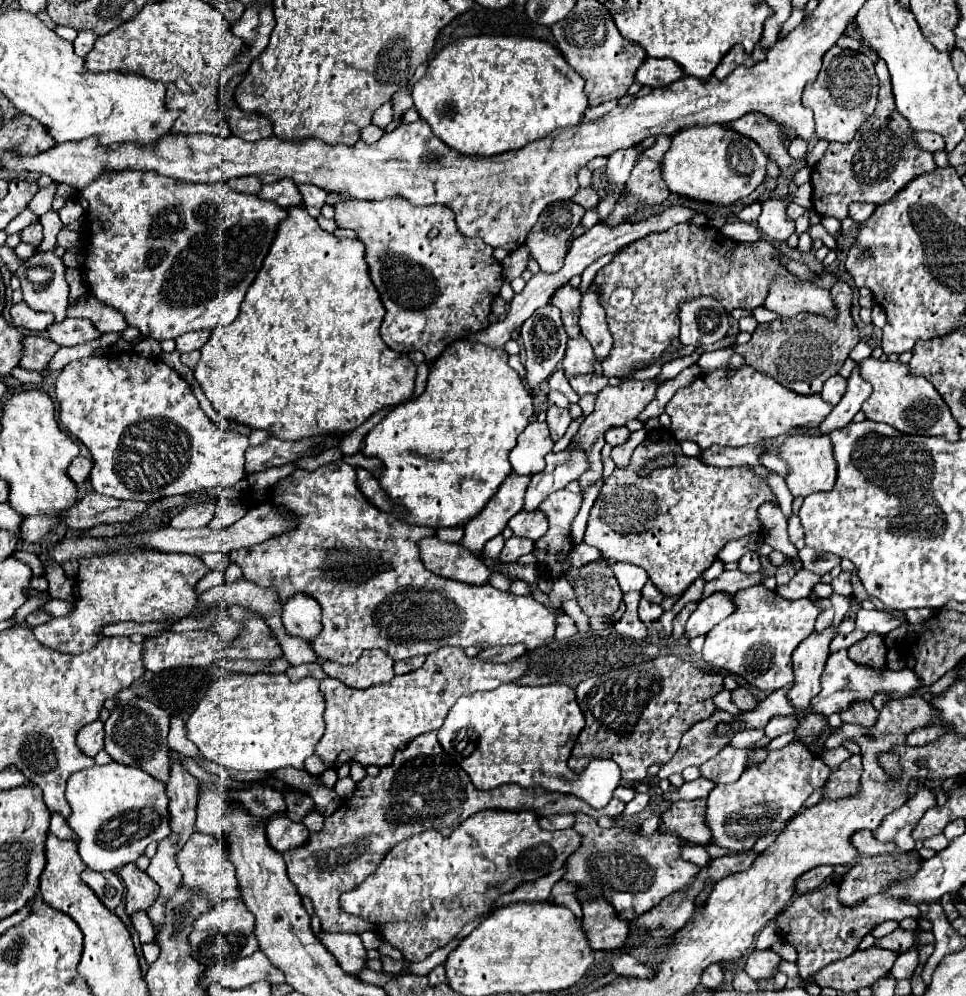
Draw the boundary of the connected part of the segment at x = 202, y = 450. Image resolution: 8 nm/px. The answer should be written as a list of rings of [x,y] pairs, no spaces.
[[[115,352],[81,358],[71,362],[69,370],[61,370],[55,388],[59,420],[65,424],[67,432],[79,438],[91,452],[95,462],[91,470],[91,484],[93,490],[103,496],[151,502],[165,496],[189,494],[205,488],[229,488],[231,484],[243,480],[243,454],[249,446],[247,436],[237,432],[221,432],[199,408],[191,386],[183,382],[183,378],[157,356],[145,358],[137,352]]]

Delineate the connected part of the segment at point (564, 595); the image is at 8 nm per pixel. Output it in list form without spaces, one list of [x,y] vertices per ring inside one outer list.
[[[561,574],[559,578],[555,578],[553,582],[553,590],[548,595],[550,602],[553,602],[557,608],[561,606],[563,600],[569,600],[569,598],[575,598],[575,592],[571,590],[571,584],[567,580],[565,574]]]

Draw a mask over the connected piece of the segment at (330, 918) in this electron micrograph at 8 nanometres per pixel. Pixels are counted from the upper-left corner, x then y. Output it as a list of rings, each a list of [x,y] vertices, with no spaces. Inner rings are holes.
[[[427,732],[411,740],[405,750],[397,752],[393,764],[381,768],[379,776],[367,776],[359,782],[353,796],[347,800],[347,806],[341,806],[327,816],[325,828],[313,832],[303,848],[287,850],[283,854],[289,880],[302,897],[311,898],[323,930],[353,934],[375,930],[373,922],[343,912],[339,906],[341,894],[355,890],[355,886],[371,876],[397,842],[425,830],[437,830],[443,836],[449,836],[451,830],[443,828],[457,828],[463,820],[481,810],[533,810],[539,816],[583,812],[593,818],[619,818],[625,810],[625,802],[613,798],[605,808],[595,810],[577,796],[553,794],[549,790],[523,790],[521,786],[499,786],[491,792],[475,790],[467,772],[439,746],[437,732]]]

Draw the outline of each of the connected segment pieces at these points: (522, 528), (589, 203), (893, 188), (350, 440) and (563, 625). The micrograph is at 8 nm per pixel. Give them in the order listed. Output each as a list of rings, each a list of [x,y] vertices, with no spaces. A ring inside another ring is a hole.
[[[539,510],[533,512],[519,512],[509,520],[509,528],[517,534],[517,536],[527,536],[533,542],[537,542],[545,532],[547,532],[547,516]]]
[[[579,188],[571,200],[573,200],[575,204],[581,204],[585,210],[589,210],[589,208],[595,208],[595,206],[597,206],[599,196],[595,194],[593,188]]]
[[[879,60],[875,64],[875,72],[879,78],[879,102],[875,114],[871,114],[871,118],[863,128],[859,128],[859,134],[855,134],[849,144],[829,142],[827,152],[813,166],[813,208],[821,216],[835,216],[843,220],[847,218],[847,208],[851,202],[889,202],[907,182],[937,168],[933,154],[919,148],[919,144],[913,140],[915,130],[911,130],[907,120],[895,110],[887,64]]]
[[[394,407],[386,408],[375,415],[373,415],[365,424],[362,424],[359,428],[355,429],[351,436],[348,434],[341,440],[339,444],[339,449],[342,451],[343,455],[353,455],[359,452],[362,440],[364,436],[374,427],[376,426],[387,414],[393,410]]]
[[[559,610],[557,618],[555,618],[555,638],[557,640],[567,640],[567,638],[573,638],[575,634],[577,634],[575,622],[565,612]]]

